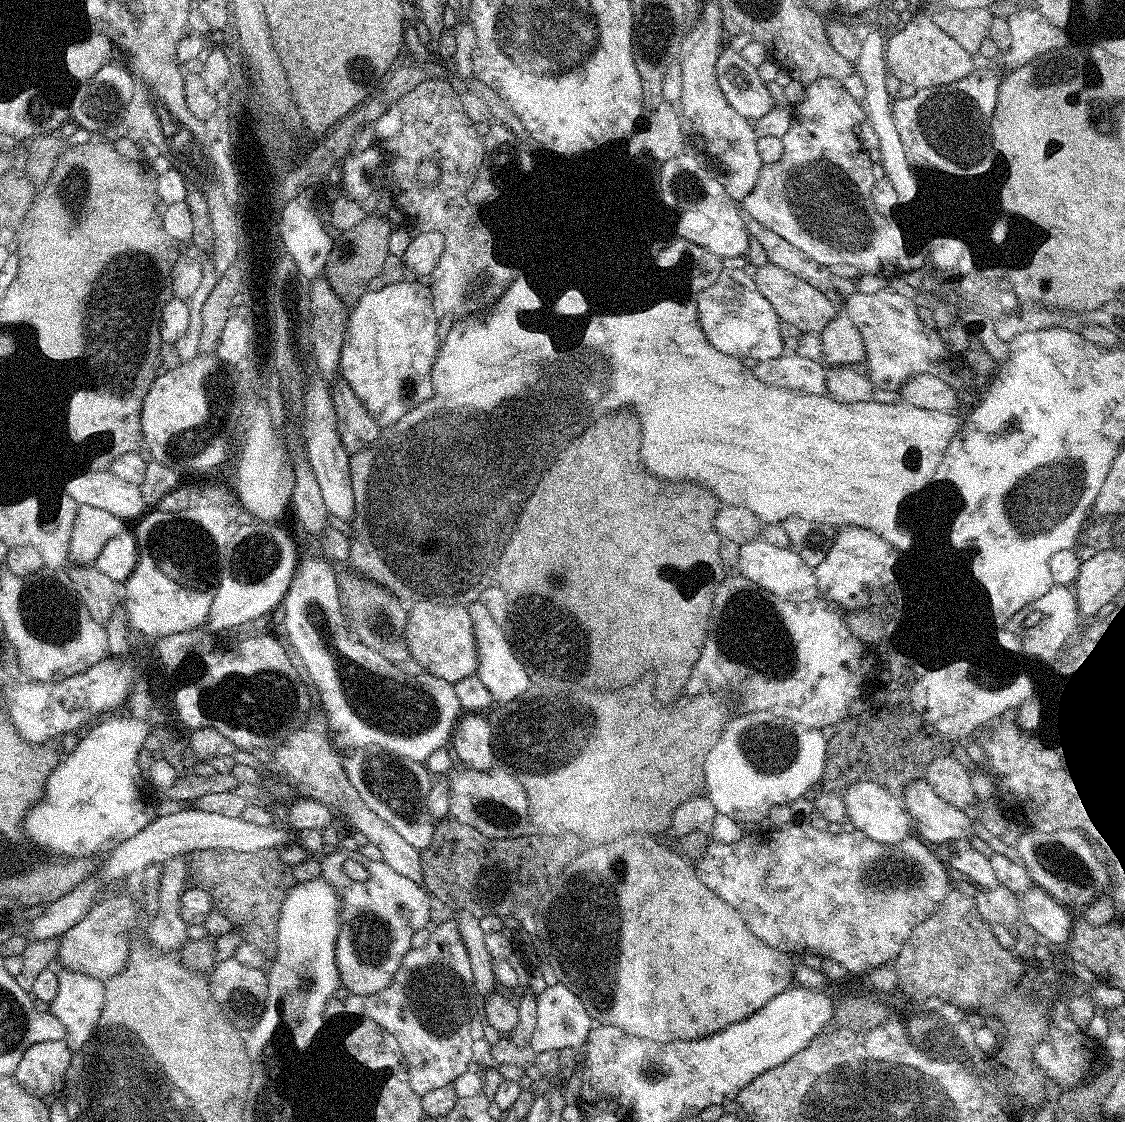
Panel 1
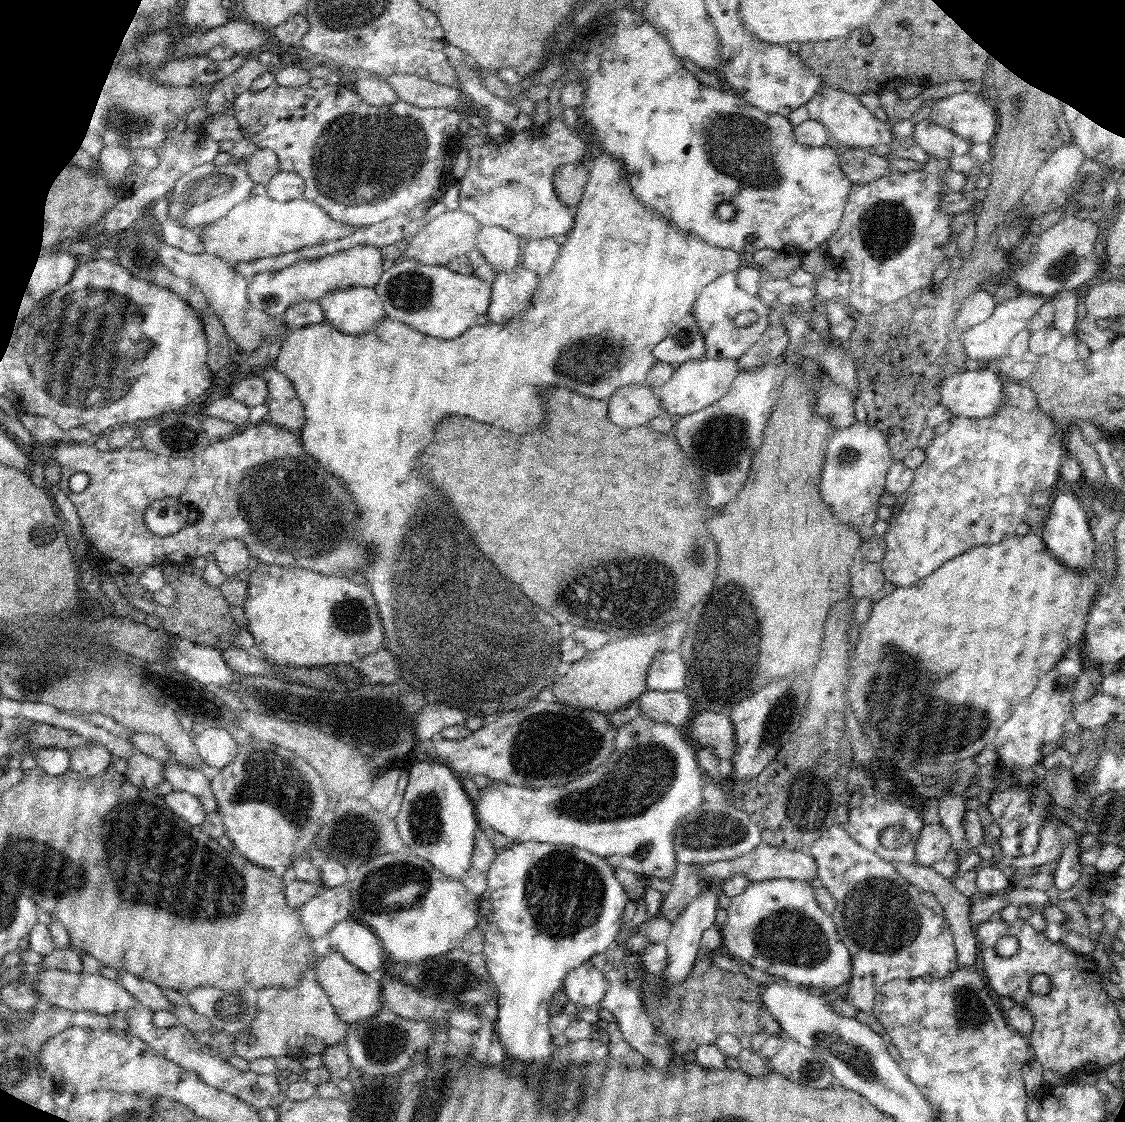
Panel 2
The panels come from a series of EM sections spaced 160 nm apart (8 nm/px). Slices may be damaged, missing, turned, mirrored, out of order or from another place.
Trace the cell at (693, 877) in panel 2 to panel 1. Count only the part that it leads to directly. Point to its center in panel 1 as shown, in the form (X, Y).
(305, 814)

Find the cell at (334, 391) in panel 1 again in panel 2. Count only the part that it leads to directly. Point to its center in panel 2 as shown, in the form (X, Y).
(380, 667)

